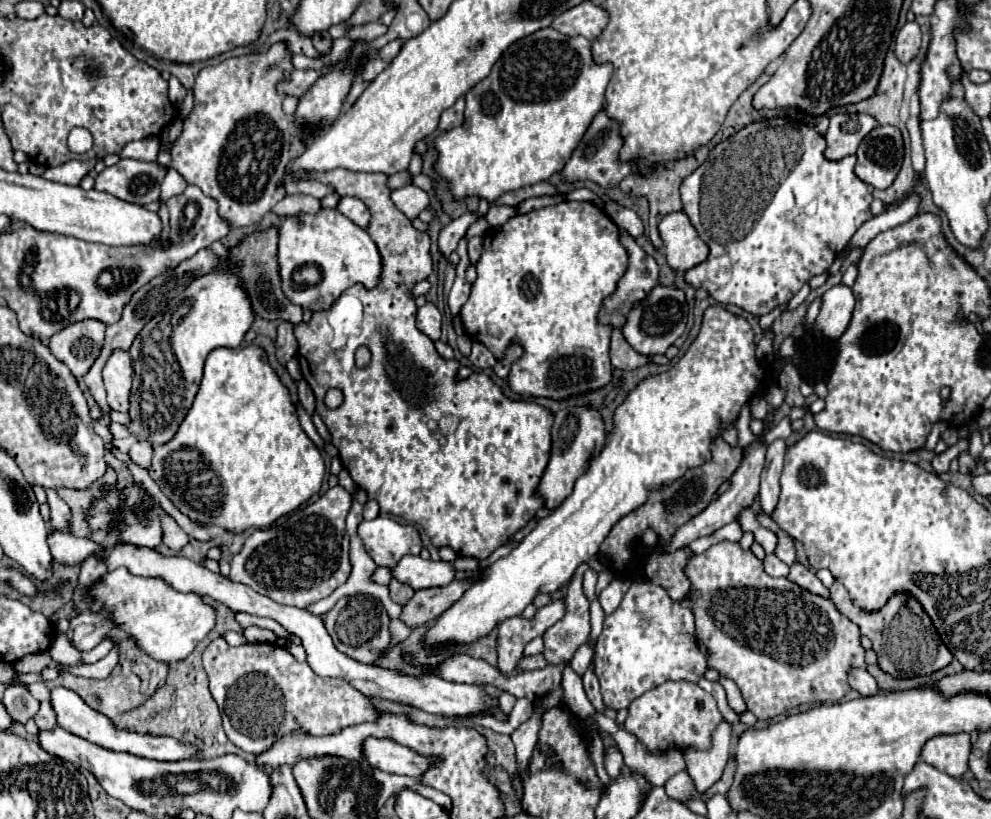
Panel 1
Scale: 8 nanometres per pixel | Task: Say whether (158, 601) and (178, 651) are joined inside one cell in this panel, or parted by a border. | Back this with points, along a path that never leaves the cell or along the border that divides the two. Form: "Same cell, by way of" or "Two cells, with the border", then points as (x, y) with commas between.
Same cell, by way of (167, 626)

